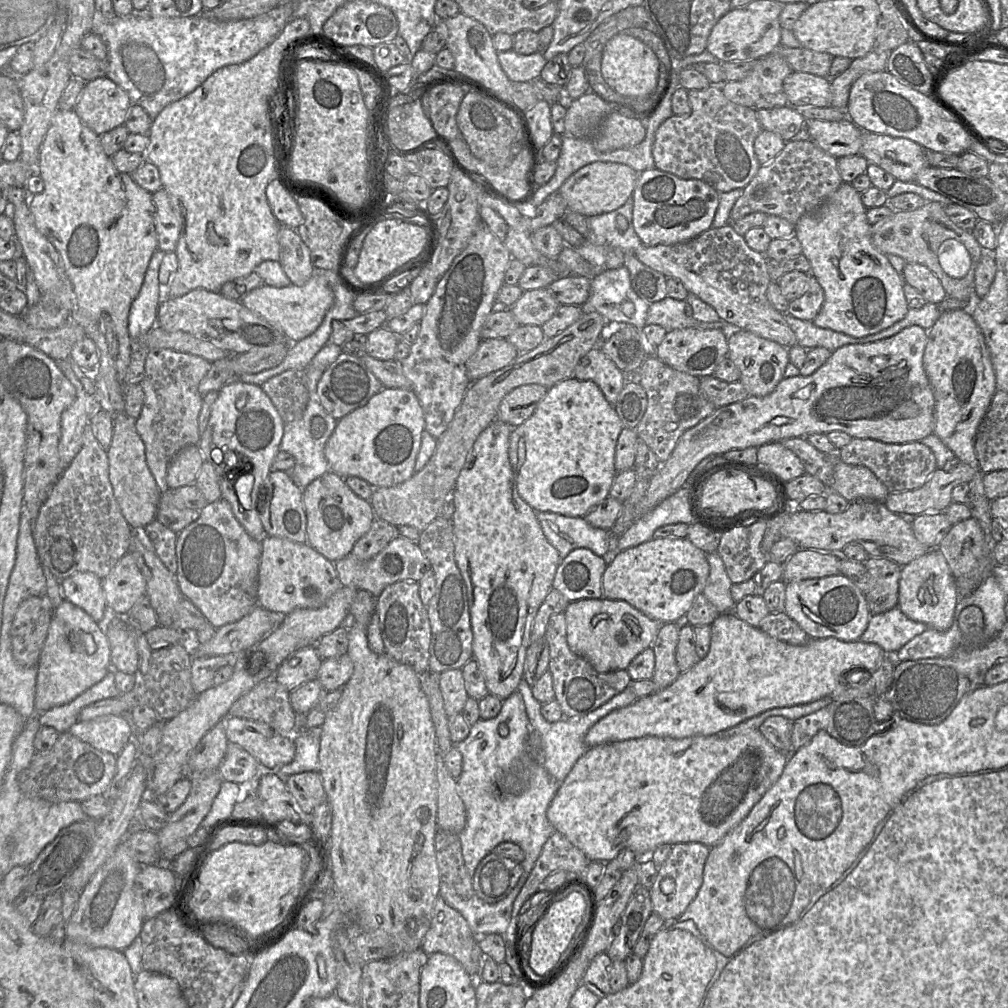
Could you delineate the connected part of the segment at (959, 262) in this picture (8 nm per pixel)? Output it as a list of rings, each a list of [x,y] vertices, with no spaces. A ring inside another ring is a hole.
[[[939,202],[926,204],[913,211],[895,211],[885,222],[872,226],[871,240],[877,250],[885,255],[900,256],[906,263],[917,263],[926,266],[940,280],[947,297],[977,304],[980,298],[975,292],[974,276],[976,267],[986,251],[974,238],[972,231],[966,231],[956,226],[946,215],[944,206]]]

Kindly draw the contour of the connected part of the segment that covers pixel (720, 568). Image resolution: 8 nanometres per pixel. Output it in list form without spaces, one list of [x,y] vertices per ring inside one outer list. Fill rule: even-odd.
[[[716,552],[706,553],[709,575],[701,594],[716,608],[719,614],[733,612],[735,602],[731,596],[731,585],[721,557]]]

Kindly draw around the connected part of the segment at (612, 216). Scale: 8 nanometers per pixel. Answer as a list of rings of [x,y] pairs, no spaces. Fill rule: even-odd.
[[[632,196],[618,209],[588,217],[589,229],[588,239],[579,247],[566,246],[558,256],[558,261],[567,274],[583,276],[593,279],[604,272],[605,269],[605,248],[618,247],[625,254],[633,254],[642,244],[633,227],[633,198]]]

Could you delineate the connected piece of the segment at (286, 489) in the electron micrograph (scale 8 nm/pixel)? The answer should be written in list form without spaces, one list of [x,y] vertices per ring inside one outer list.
[[[271,470],[259,489],[258,513],[266,535],[296,543],[307,542],[303,489],[293,481],[289,472]]]

